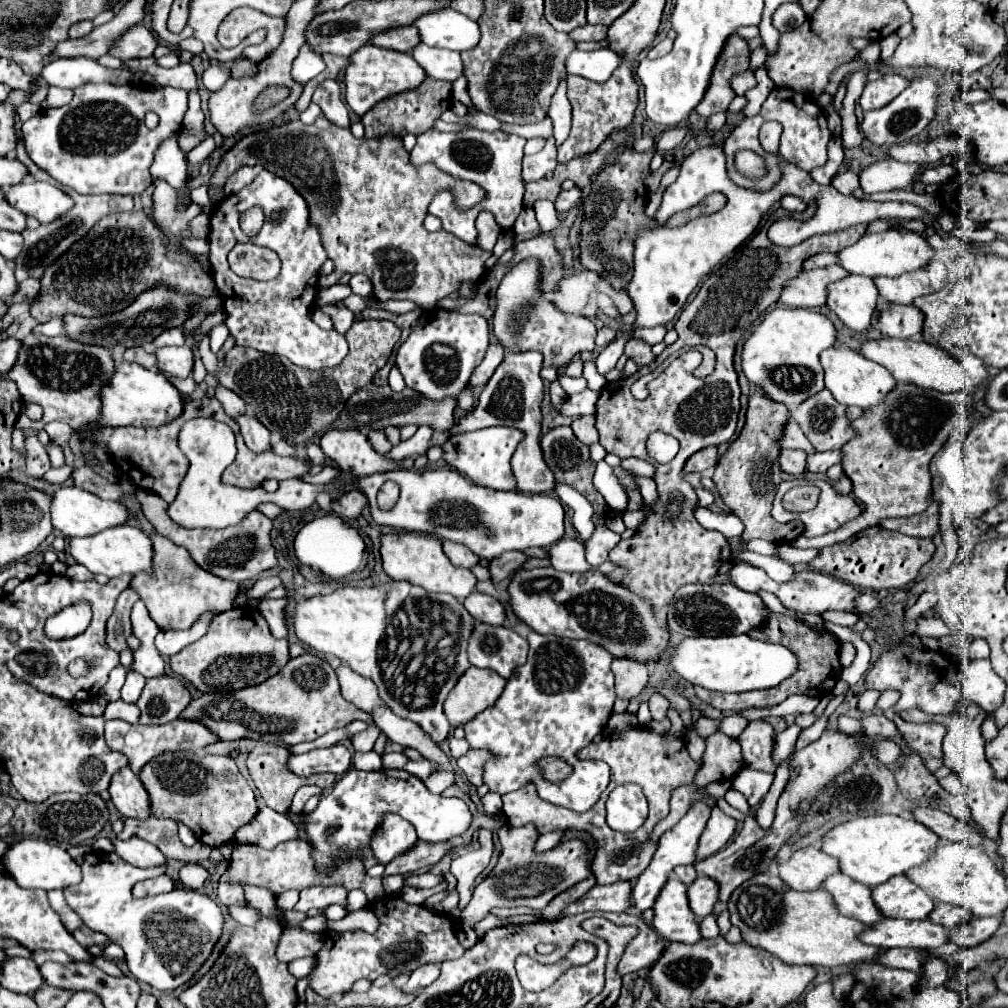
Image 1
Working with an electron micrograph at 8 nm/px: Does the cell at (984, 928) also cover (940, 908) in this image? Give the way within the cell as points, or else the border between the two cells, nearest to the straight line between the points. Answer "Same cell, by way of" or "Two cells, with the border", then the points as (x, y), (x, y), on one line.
Two cells, with the border (949, 933), (955, 927), (960, 927), (961, 925), (968, 923), (972, 919)

